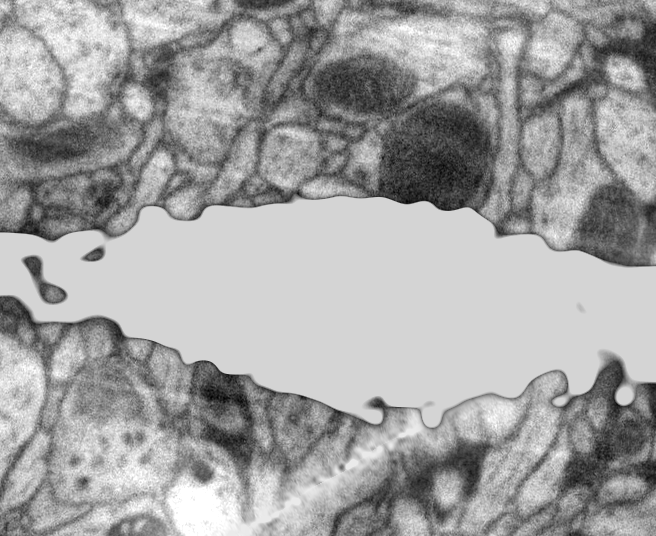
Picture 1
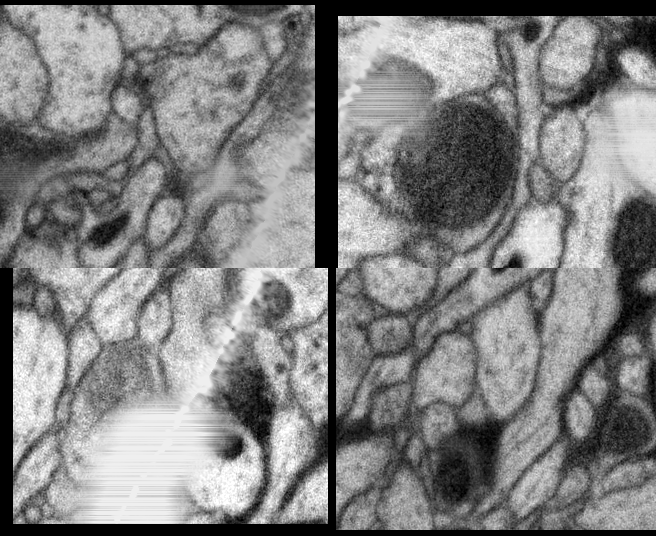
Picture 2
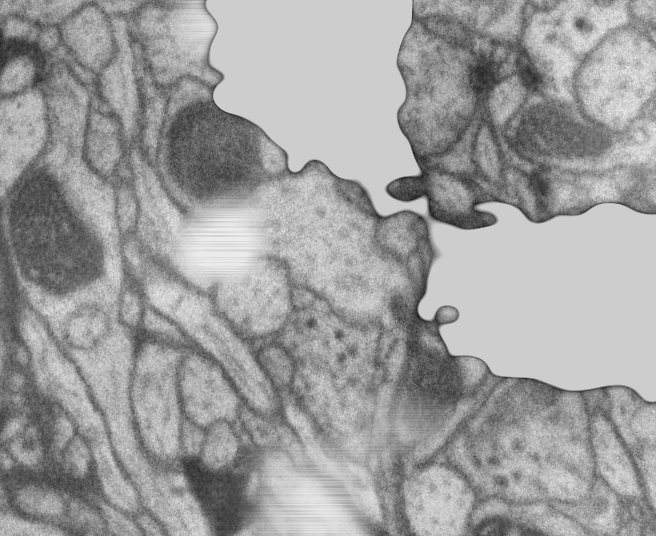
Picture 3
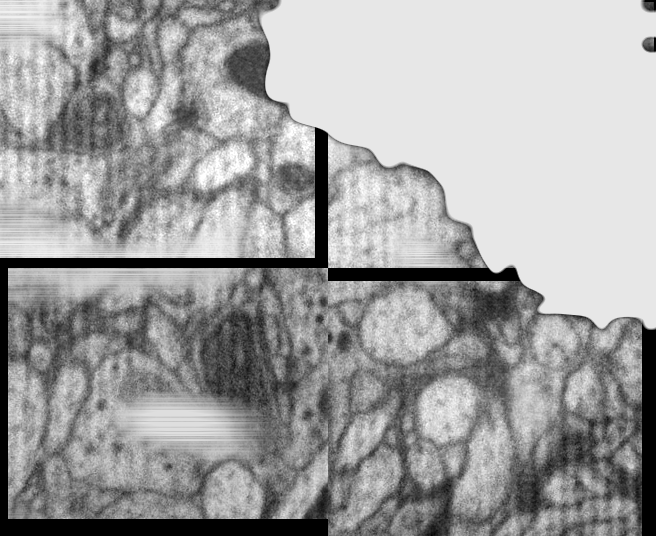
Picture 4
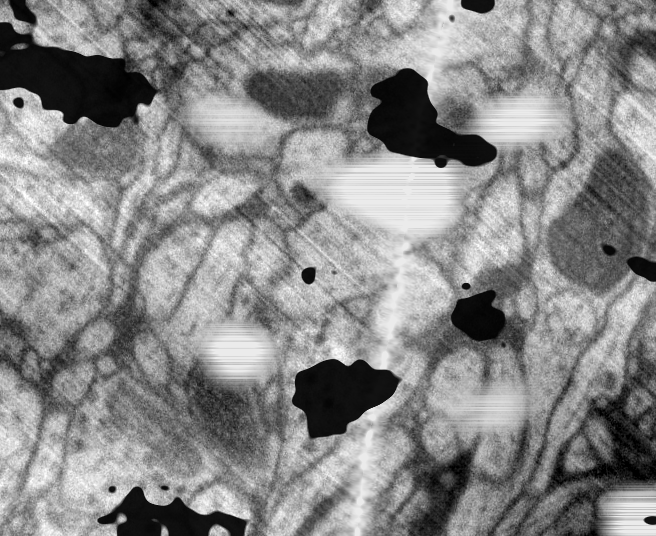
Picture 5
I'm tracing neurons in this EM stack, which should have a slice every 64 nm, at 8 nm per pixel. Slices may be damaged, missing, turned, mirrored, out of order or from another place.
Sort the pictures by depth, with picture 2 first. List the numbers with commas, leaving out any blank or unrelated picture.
2, 1, 3, 5, 4

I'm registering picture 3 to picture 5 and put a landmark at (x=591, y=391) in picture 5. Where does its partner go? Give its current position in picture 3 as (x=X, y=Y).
(x=66, y=401)

